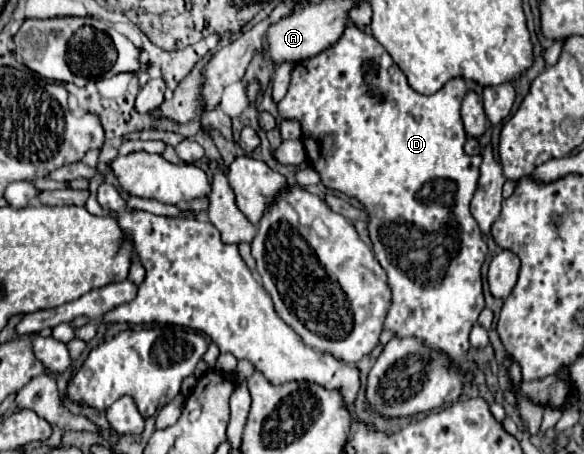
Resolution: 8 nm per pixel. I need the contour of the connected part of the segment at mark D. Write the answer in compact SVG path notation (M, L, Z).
M349 24L343 30L343 36L333 46L329 46L323 52L319 52L317 56L307 58L307 60L301 60L301 62L297 62L293 66L289 90L287 90L285 98L277 104L281 118L293 118L293 120L281 120L279 122L281 138L283 140L299 138L301 136L301 128L303 128L303 136L301 138L303 138L305 150L307 150L307 160L321 174L321 182L327 188L333 188L337 192L343 192L343 194L351 196L351 198L357 198L363 206L367 206L367 212L371 216L367 228L369 228L369 234L371 234L373 252L375 252L379 264L383 266L383 270L387 272L387 284L389 284L389 288L393 292L391 306L389 306L389 312L385 316L383 328L385 330L391 330L399 338L403 338L403 336L419 338L425 346L443 352L453 366L457 366L459 360L467 354L467 350L469 350L469 332L471 332L471 328L473 328L479 312L485 308L483 288L481 288L481 266L483 266L485 256L487 256L487 244L485 244L485 238L481 236L481 230L479 230L475 218L469 212L469 202L471 202L471 198L475 194L477 180L479 180L481 156L469 156L463 150L463 144L467 140L467 134L465 134L463 122L459 118L459 108L461 108L461 102L463 102L463 96L465 94L467 94L467 86L465 86L465 80L463 78L451 78L439 92L435 92L431 96L425 96L425 94L415 92L407 84L407 78L401 72L401 68L387 54L387 50L371 34L359 30L355 24Z

